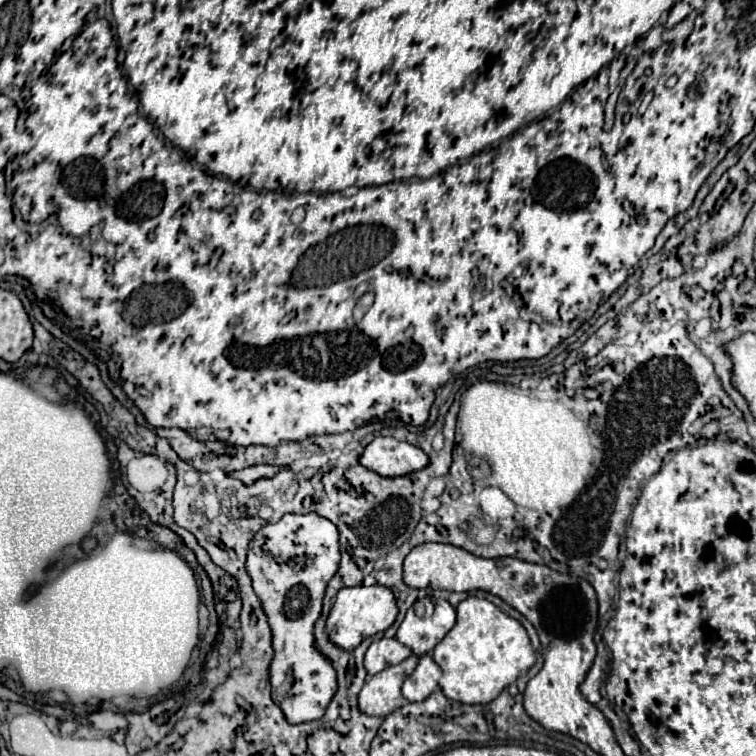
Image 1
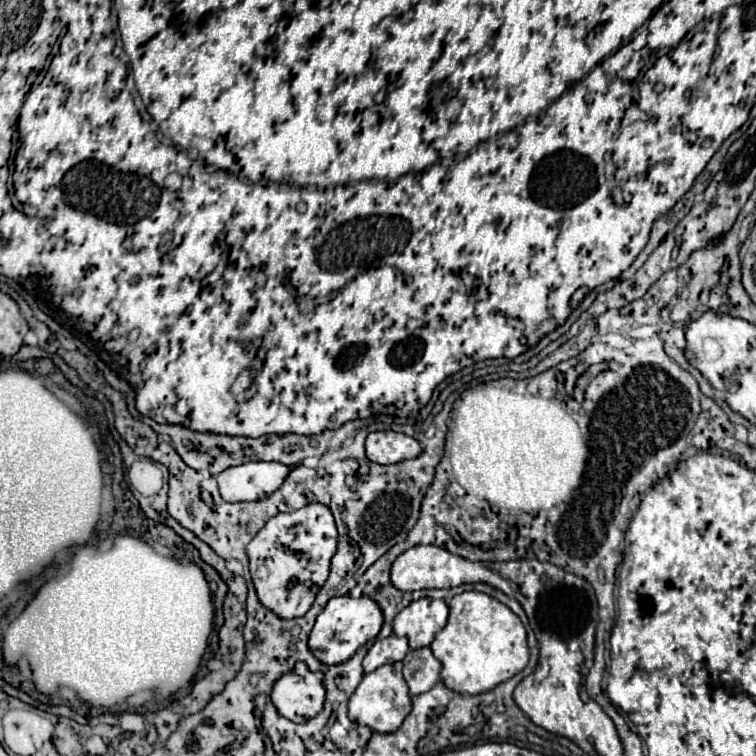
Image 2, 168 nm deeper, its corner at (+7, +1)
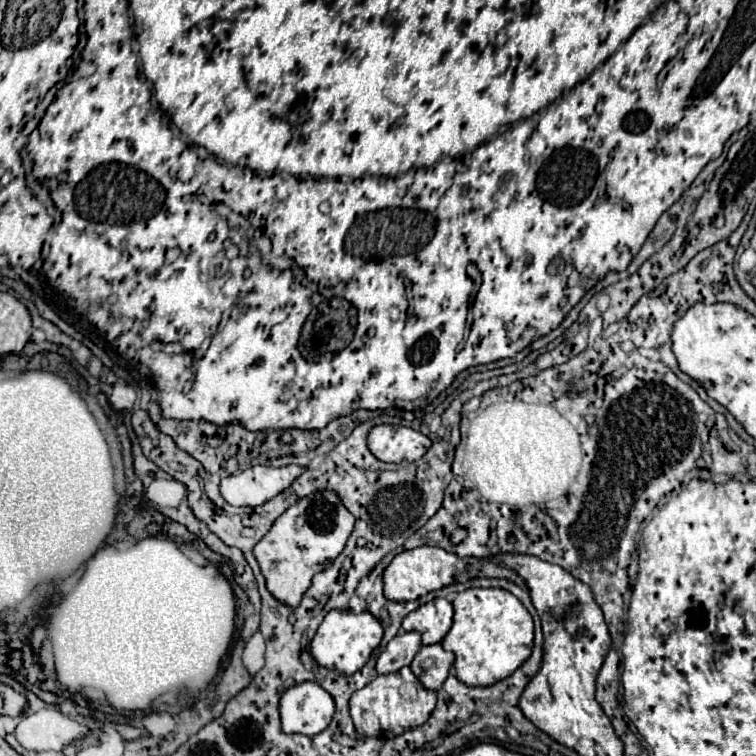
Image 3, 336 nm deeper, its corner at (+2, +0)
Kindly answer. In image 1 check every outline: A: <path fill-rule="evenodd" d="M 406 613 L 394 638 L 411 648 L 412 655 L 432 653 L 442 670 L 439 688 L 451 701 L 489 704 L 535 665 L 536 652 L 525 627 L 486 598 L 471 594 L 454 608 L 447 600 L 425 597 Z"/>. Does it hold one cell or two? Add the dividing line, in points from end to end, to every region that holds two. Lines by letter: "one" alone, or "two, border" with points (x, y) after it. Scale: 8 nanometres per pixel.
A: two, border (456, 608), (454, 624), (434, 646), (432, 652)

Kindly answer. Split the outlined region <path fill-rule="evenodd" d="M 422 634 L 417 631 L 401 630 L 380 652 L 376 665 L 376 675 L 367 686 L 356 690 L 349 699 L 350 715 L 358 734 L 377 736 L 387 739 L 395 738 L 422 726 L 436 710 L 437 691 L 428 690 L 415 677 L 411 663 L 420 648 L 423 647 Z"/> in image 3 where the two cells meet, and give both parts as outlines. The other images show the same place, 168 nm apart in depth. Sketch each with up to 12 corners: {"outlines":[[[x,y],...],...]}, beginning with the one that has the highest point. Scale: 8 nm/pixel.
{"outlines":[[[401,630],[380,652],[377,674],[410,666],[422,634]],[[410,666],[349,699],[356,732],[383,741],[425,724],[437,691]]]}

